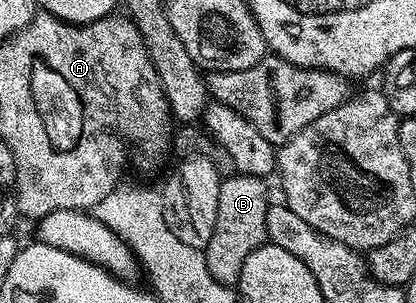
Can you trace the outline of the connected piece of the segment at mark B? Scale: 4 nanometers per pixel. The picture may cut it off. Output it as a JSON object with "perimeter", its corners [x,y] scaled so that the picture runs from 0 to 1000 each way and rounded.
{"perimeter":[[[570,571],[555,584],[541,584],[524,620],[524,726],[514,726],[514,769],[505,776],[505,805],[495,805],[488,828],[505,911],[514,911],[524,937],[565,947],[601,832],[644,799],[639,700],[649,657],[647,604],[637,591]]]}

